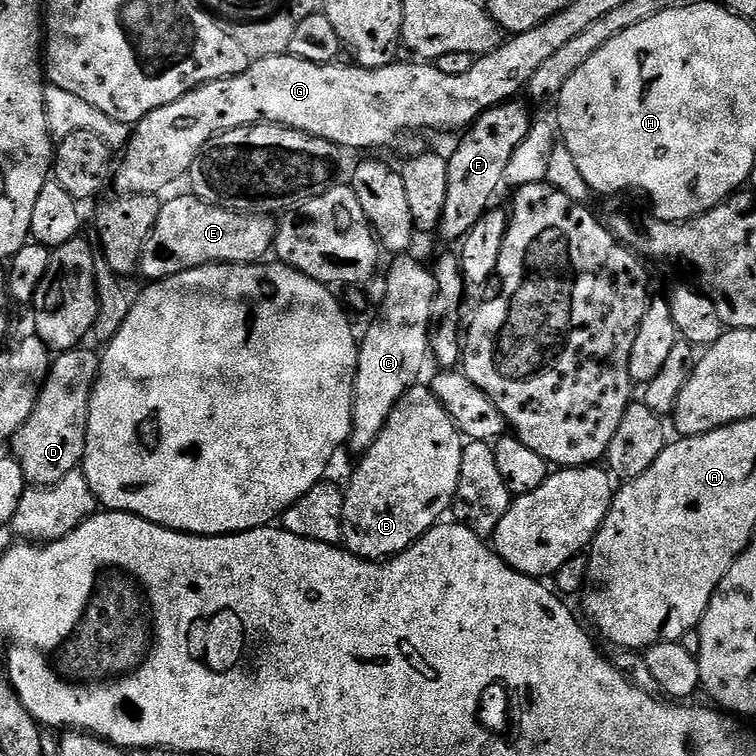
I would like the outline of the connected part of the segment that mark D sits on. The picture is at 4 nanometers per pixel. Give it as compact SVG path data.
M88 346L61 352L51 361L30 418L26 418L10 441L11 455L22 466L22 474L26 474L29 485L45 488L81 467L86 450L90 398L99 375L100 356L92 353Z

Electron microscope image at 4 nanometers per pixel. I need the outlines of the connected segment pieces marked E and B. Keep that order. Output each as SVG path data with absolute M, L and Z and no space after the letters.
M176 196L173 200L165 199L160 205L160 213L158 214L158 222L154 226L152 231L152 237L146 242L144 247L144 253L140 259L140 267L138 269L139 275L145 276L145 281L155 282L158 280L165 280L168 276L173 276L174 274L182 274L186 270L194 270L195 268L201 268L207 264L258 264L265 259L264 256L273 251L276 242L276 226L277 221L273 219L271 215L268 214L257 214L254 212L237 212L227 206L221 206L219 203L211 202L212 204L207 204L204 200L199 200L196 196Z
M412 387L397 402L376 441L359 457L360 465L353 470L348 488L346 484L343 489L342 544L347 551L361 556L363 560L379 562L405 552L412 543L421 540L449 515L452 503L456 500L465 441L450 414L446 414L442 402L438 402L432 393L431 387L420 387Z

